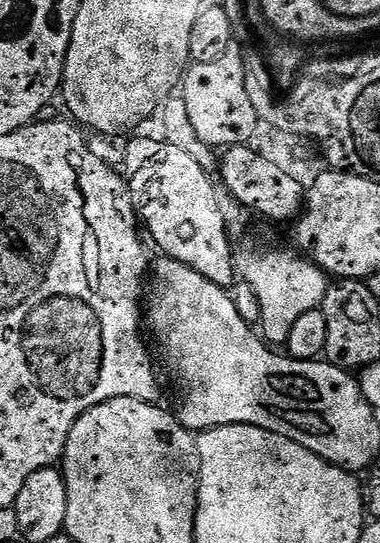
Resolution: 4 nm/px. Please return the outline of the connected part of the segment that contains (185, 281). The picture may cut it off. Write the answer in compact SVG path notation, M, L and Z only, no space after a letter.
M165 256L159 259L153 263L150 272L146 324L152 327L160 343L168 376L176 387L176 396L180 399L178 419L182 427L199 434L207 428L249 424L267 432L277 432L279 436L308 447L318 436L318 425L313 421L313 415L308 416L308 412L324 412L324 416L336 416L336 420L344 420L344 384L348 384L348 380L344 380L345 369L324 358L307 361L303 365L304 372L288 368L289 361L280 360L276 353L279 351L269 347L253 325L242 322L227 289L218 287L176 259Z

